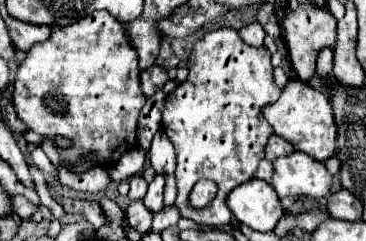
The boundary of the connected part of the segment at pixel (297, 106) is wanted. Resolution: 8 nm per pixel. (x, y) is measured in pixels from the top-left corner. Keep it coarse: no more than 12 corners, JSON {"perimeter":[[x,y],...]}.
{"perimeter":[[291,80],[263,108],[273,132],[325,162],[335,154],[331,104]]}

